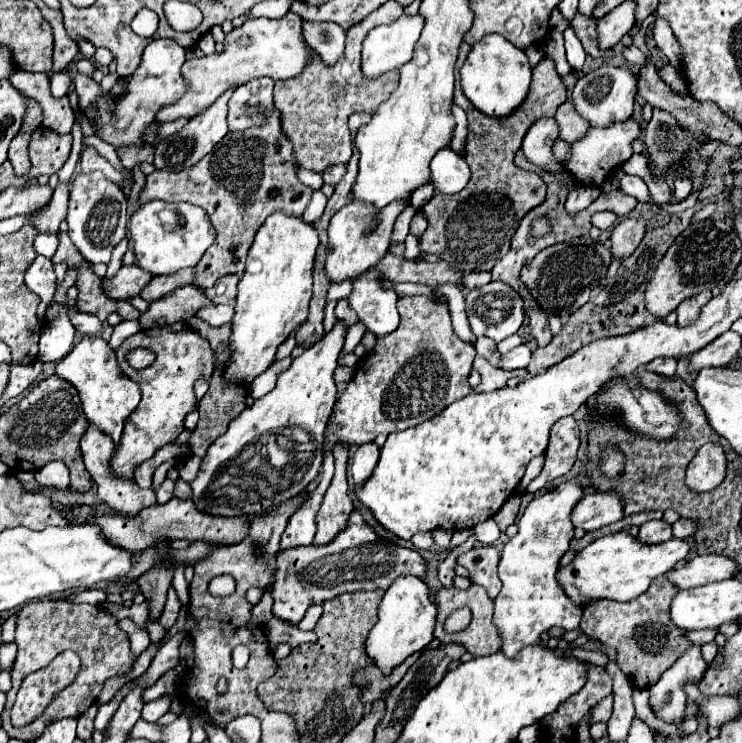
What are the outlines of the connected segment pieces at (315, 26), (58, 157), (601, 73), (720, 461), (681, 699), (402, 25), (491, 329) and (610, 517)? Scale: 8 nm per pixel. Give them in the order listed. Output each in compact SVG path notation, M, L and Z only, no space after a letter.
M303 21L303 37L307 45L311 45L327 65L337 63L343 55L345 31L337 23Z
M39 127L31 135L31 179L57 173L71 153L71 135L59 135L47 127Z
M601 65L599 69L587 73L583 79L577 81L573 89L573 103L575 109L593 125L593 127L609 127L617 121L629 119L633 113L633 101L637 95L637 73L629 67L615 67L615 65Z
M705 443L686 469L685 483L699 493L715 489L725 477L725 453L719 443Z
M693 643L693 647L689 647L685 655L681 655L675 661L675 665L667 673L663 673L663 677L649 689L651 693L649 703L655 715L669 723L679 725L683 721L683 711L687 703L683 685L701 681L705 671L707 671L707 663L703 661L701 645Z
M403 13L391 25L375 27L363 41L363 75L375 79L389 69L403 67L413 57L413 47L421 35L423 23L421 13Z
M491 281L479 289L471 289L469 293L465 293L465 311L473 333L477 337L491 337L493 341L503 341L505 337L517 333L525 317L523 299L519 297L519 293L499 281Z
M591 491L573 507L571 523L583 531L595 531L603 525L623 519L623 499L615 491Z

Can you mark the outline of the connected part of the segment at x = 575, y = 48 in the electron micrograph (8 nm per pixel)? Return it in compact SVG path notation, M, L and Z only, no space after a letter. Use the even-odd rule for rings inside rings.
M569 27L565 31L565 49L567 49L567 61L575 71L581 71L583 63L585 63L585 51L581 47L581 41L577 39L577 35L573 33L573 29Z

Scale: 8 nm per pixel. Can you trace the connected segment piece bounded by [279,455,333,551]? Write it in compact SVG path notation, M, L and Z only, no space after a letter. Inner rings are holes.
M325 455L321 483L311 493L311 497L303 503L303 507L291 515L291 519L287 523L287 529L281 535L279 551L285 551L287 547L301 547L301 545L311 545L313 543L313 537L315 537L315 515L319 511L319 505L323 501L325 491L331 485L331 479L333 479L333 455Z

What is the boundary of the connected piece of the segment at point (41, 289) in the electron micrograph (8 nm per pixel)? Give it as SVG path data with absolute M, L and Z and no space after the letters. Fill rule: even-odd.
M37 255L37 259L31 263L31 267L25 273L25 283L41 299L37 308L37 316L42 325L46 320L47 308L51 305L51 301L53 301L53 293L55 293L53 263L47 257Z

